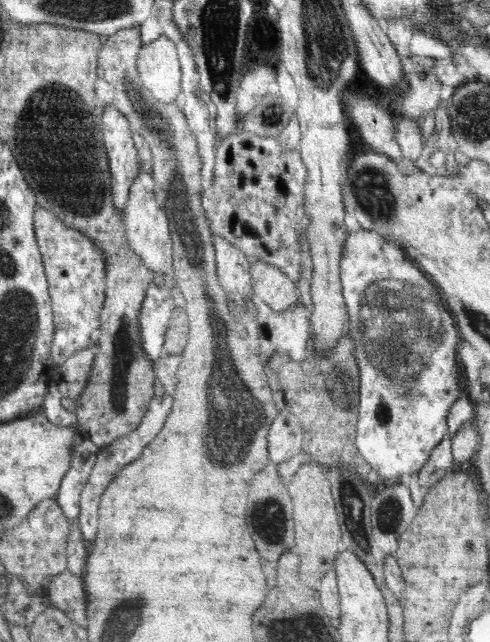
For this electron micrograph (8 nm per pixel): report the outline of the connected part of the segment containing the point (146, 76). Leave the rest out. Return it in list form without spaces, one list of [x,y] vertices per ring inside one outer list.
[[[160,35],[150,44],[142,45],[136,64],[140,80],[154,99],[172,102],[182,94],[177,46],[166,35]]]

